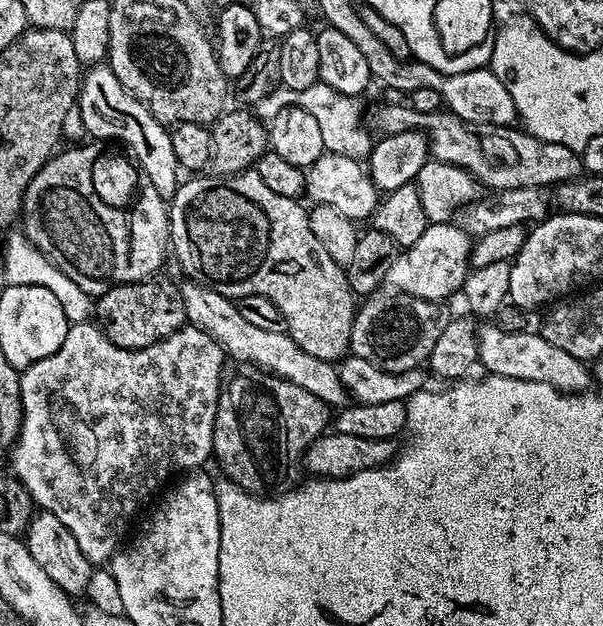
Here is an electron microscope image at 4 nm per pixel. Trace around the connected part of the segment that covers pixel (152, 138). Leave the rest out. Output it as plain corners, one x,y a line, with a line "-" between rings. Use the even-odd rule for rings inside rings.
97,64
83,75
80,83
78,114
80,122
96,138
113,138
121,142
135,165
144,169
147,185
158,192
158,196
170,200
182,181
182,169
175,160
169,127
165,126
135,98
114,76
112,67
-
136,157
136,158
135,158
-
140,165
140,166
139,166

